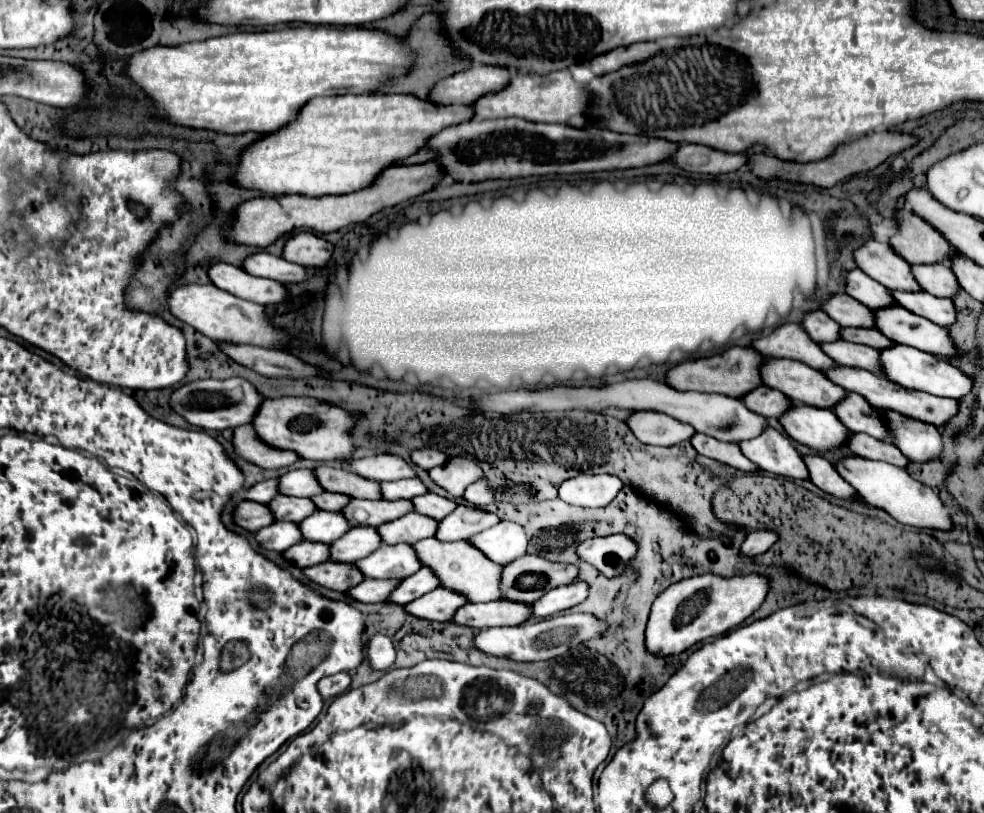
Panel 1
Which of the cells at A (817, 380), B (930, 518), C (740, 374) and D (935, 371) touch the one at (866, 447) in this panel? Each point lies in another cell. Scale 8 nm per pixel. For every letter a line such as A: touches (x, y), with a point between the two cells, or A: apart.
A: apart
B: touches (881, 460)
C: apart
D: apart

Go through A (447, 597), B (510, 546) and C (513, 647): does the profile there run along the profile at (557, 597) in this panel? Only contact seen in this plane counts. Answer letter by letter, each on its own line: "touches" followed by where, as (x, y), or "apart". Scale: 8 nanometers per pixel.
A: apart
B: apart
C: touches (553, 615)

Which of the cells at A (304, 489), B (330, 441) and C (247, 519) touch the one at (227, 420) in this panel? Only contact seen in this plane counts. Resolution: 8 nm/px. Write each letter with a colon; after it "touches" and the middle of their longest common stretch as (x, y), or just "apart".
A: apart
B: touches (256, 410)
C: apart

